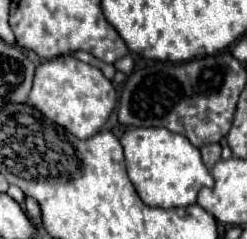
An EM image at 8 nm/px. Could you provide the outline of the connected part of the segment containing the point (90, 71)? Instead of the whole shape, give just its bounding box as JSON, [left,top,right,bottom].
[27,56,117,138]

